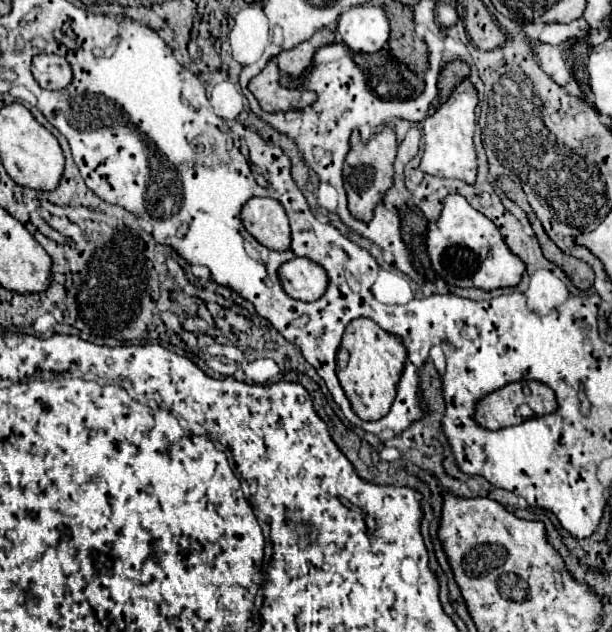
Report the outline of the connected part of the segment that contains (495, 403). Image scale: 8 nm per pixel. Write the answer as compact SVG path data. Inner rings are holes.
M521 380L521 382L507 384L491 392L489 396L485 396L477 404L475 420L489 430L513 426L517 424L515 412L523 404L529 406L535 416L551 414L553 410L557 410L555 392L547 384L535 380Z

